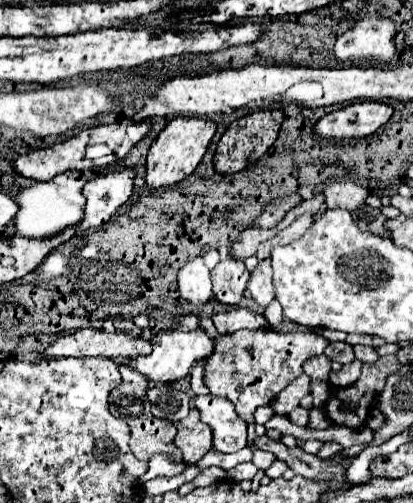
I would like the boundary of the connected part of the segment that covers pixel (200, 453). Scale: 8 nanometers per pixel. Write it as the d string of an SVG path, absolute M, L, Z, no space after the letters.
M195 398L190 399L189 405L190 415L176 423L178 433L174 437L174 443L182 451L186 463L196 463L212 449L212 429L206 423L200 423Z

